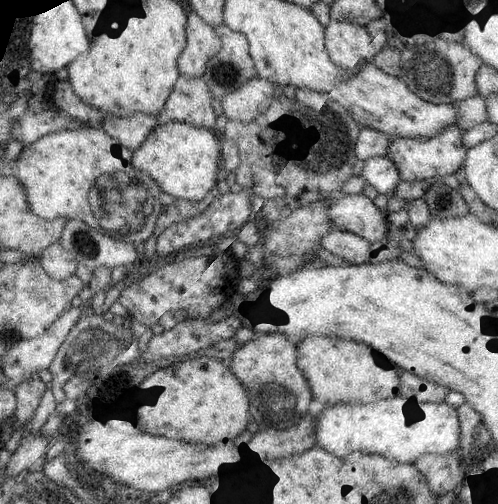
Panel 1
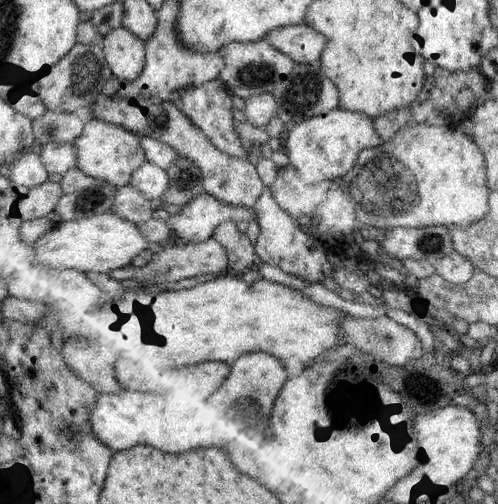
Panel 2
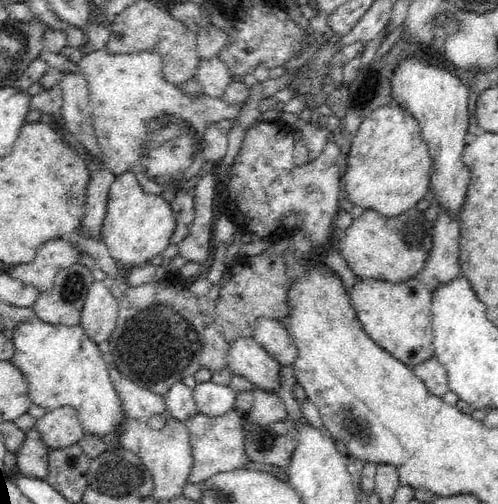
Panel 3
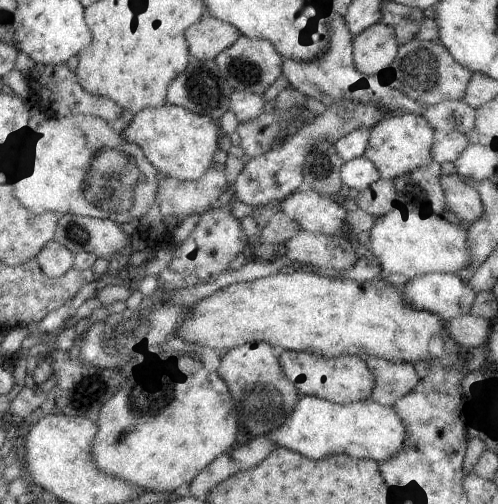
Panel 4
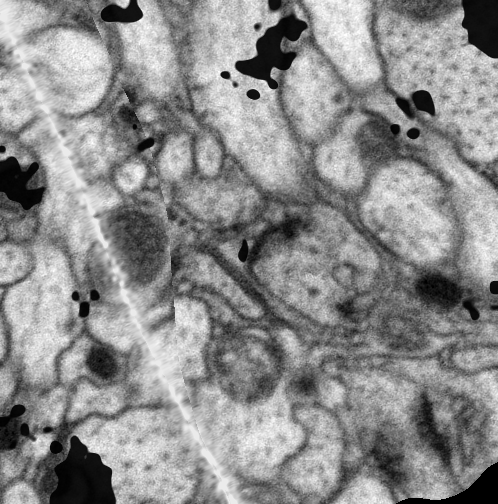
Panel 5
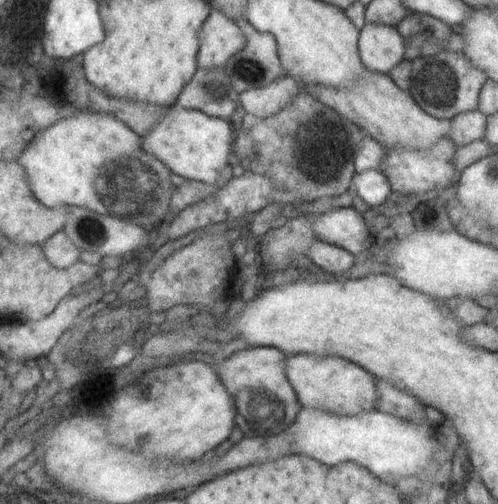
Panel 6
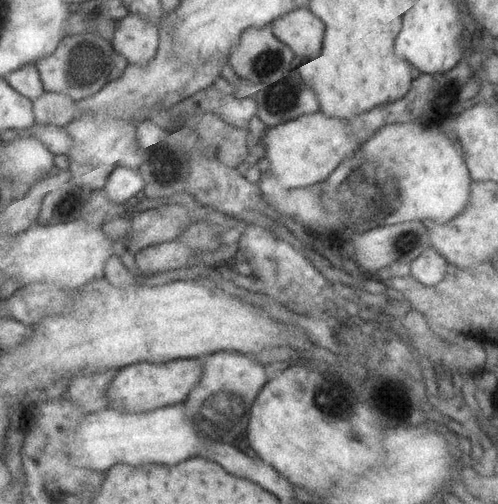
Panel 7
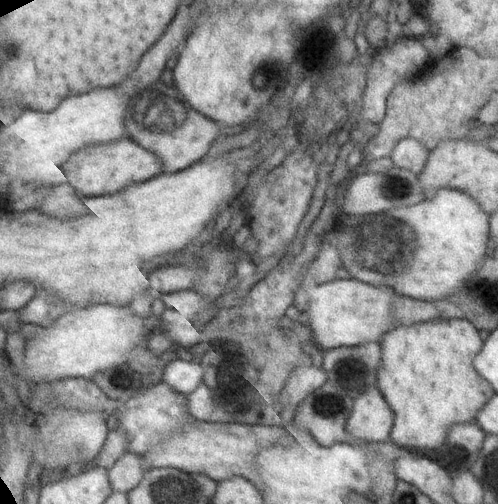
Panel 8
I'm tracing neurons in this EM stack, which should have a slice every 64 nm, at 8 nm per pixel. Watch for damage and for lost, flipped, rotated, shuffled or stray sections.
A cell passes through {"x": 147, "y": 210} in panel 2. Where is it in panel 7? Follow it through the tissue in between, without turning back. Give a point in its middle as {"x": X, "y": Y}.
{"x": 98, "y": 209}

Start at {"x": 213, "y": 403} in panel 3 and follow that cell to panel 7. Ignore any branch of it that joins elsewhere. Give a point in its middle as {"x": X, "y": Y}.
{"x": 122, "y": 183}

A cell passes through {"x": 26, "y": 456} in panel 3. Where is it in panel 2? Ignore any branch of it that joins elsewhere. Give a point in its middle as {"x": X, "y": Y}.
{"x": 137, "y": 15}

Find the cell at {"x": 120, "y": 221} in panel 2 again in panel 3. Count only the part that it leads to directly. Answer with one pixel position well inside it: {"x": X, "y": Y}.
{"x": 318, "y": 471}

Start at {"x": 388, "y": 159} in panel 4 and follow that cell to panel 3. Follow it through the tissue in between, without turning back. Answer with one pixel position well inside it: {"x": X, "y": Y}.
{"x": 216, "y": 442}

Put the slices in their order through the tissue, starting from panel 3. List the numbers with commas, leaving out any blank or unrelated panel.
3, 5, 1, 6, 8, 7, 4, 2

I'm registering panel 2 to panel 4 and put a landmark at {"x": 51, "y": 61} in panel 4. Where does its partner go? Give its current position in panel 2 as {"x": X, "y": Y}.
{"x": 449, "y": 69}

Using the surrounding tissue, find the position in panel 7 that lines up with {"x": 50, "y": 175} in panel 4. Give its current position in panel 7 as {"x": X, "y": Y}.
{"x": 435, "y": 182}

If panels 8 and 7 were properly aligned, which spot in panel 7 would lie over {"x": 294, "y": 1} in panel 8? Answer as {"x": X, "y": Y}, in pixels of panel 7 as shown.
{"x": 388, "y": 456}

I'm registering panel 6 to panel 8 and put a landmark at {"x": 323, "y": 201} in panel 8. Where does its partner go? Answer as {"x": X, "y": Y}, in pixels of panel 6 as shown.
{"x": 157, "y": 251}

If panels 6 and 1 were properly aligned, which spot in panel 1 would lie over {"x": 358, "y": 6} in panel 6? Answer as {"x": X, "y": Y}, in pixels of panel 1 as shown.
{"x": 322, "y": 4}

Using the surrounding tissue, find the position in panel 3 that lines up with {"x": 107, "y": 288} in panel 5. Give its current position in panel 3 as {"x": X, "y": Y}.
{"x": 118, "y": 342}

